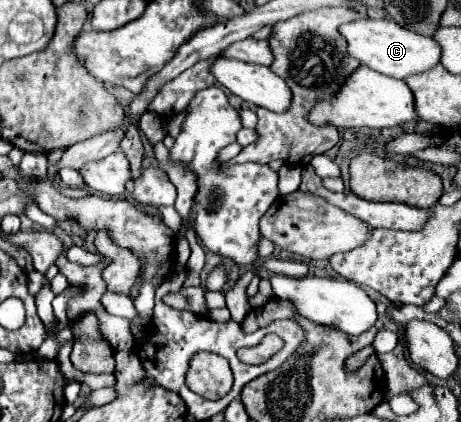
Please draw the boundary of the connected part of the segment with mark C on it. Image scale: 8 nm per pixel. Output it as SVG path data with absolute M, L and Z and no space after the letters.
M366 18L366 20L346 22L338 28L338 32L348 44L348 56L356 58L364 66L386 76L406 78L410 74L424 72L440 62L440 46L432 38L404 30L394 20L388 18L380 18L380 20Z

